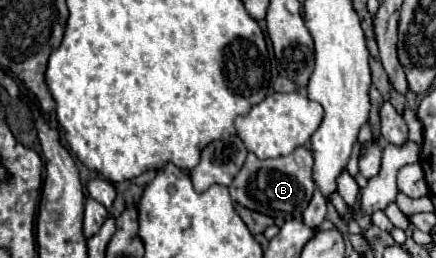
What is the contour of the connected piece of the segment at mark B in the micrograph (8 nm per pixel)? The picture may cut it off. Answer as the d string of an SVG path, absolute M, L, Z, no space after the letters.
M298 147L290 155L276 159L258 159L254 153L248 153L244 167L230 185L230 195L240 205L274 219L298 219L310 203L316 187L312 179L312 165L314 159L308 147Z

